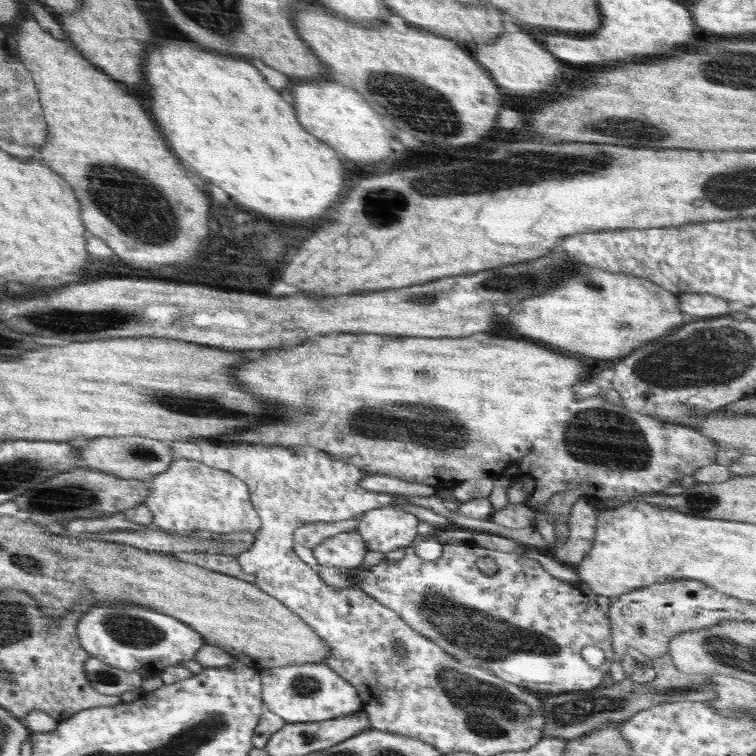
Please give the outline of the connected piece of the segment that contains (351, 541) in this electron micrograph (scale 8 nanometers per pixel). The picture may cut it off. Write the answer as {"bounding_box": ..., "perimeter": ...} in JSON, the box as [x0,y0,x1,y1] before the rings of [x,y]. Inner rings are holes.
{"bounding_box":[312,529,367,569],"perimeter":[[[354,529],[326,538],[312,552],[320,565],[350,569],[362,564],[367,548],[361,534]]]}

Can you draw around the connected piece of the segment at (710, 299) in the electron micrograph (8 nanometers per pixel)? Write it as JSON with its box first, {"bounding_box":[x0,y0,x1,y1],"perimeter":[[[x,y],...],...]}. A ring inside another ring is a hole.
{"bounding_box":[678,293,741,320],"perimeter":[[[682,293],[678,297],[681,312],[690,315],[694,320],[724,316],[730,312],[739,312],[738,308],[741,308],[738,302],[722,300],[722,298],[709,294]]]}

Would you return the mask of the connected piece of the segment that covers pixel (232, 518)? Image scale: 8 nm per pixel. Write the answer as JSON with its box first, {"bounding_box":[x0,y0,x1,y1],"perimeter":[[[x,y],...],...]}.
{"bounding_box":[145,459,262,533],"perimeter":[[[178,459],[168,470],[148,480],[150,494],[145,505],[153,512],[152,527],[169,533],[208,530],[213,533],[250,531],[258,533],[262,522],[252,506],[247,484],[233,474],[202,465],[200,462]]]}

